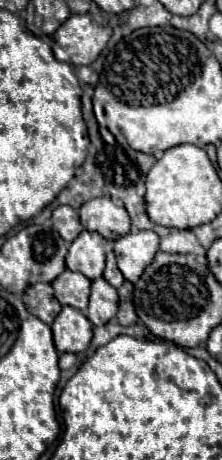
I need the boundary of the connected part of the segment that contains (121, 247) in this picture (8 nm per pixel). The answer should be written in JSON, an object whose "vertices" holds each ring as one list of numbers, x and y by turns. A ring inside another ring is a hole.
{"vertices":[[132,230,114,242,118,268,126,280,136,282,158,252,158,234,152,230]]}

